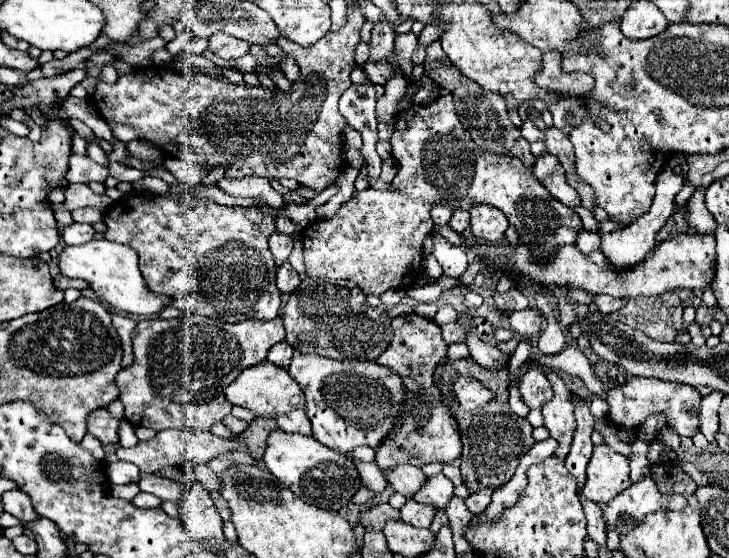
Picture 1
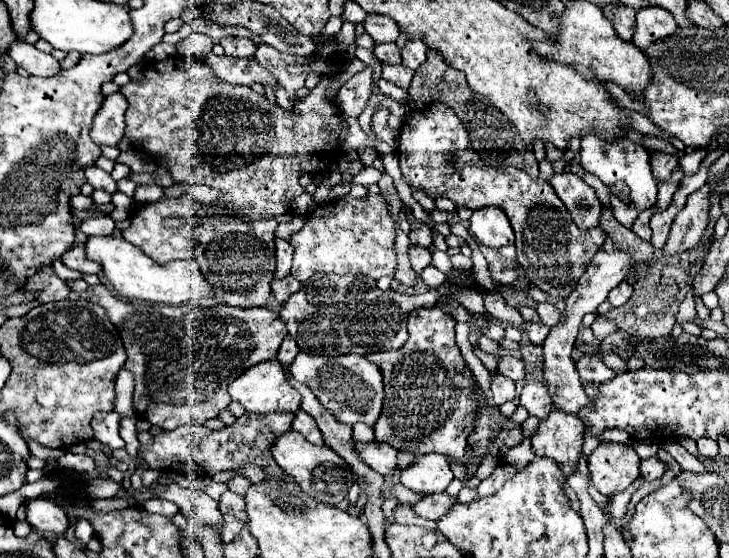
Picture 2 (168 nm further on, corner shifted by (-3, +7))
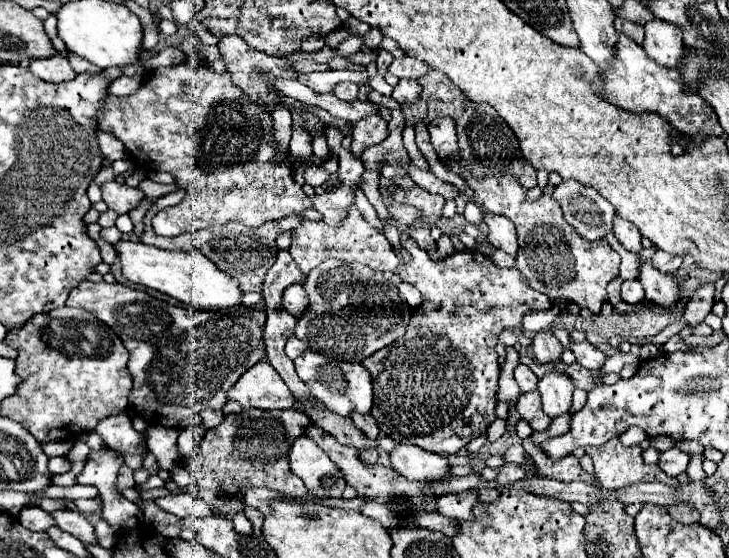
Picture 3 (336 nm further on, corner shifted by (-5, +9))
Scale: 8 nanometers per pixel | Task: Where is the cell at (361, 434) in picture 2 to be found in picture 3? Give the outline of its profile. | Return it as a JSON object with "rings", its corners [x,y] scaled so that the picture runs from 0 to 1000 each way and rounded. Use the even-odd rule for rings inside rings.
{"rings":[[[483,738],[480,742],[480,749],[483,749],[483,756],[486,756],[486,763],[502,781],[502,785],[519,785],[519,778],[521,778],[521,771],[519,771],[519,763],[516,763],[516,756],[513,756],[513,749],[510,749],[510,742],[494,742],[494,738]]]}

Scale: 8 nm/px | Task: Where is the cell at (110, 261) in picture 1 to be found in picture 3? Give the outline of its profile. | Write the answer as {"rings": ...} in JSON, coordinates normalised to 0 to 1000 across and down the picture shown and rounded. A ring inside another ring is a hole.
{"rings":[[[167,430],[159,441],[173,502],[230,527],[266,556],[313,556],[332,548],[332,520],[324,498],[299,484],[274,448],[222,448],[187,430]]]}

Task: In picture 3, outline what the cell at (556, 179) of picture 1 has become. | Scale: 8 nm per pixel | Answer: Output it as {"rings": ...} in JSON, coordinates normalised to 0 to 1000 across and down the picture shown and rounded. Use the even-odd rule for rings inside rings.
{"rings":[[[776,323],[760,337],[760,358],[768,366],[776,398],[801,430],[826,430],[840,416],[842,369],[831,362],[818,341],[796,326]]]}

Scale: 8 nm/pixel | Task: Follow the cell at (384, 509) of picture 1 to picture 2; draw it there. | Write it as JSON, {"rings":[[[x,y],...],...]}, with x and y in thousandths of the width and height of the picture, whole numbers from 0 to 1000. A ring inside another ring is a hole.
{"rings":[[[557,903],[540,910],[540,935],[546,935],[546,939],[568,939],[568,943],[582,943],[587,950],[598,950],[598,935],[590,935],[590,932],[582,932],[576,925],[571,925],[565,918],[565,910],[557,907]]]}

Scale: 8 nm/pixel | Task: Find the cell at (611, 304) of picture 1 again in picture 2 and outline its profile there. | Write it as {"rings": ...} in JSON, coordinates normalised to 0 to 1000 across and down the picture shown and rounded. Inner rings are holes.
{"rings":[[[853,505],[853,509],[845,513],[842,520],[837,520],[837,527],[834,527],[834,541],[837,541],[840,548],[853,548],[853,545],[861,541],[864,530],[867,530],[867,513],[861,513],[859,505]]]}

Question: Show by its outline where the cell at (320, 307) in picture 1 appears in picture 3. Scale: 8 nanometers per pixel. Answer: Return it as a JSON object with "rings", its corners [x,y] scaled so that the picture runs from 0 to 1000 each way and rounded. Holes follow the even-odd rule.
{"rings":[[[444,466],[439,477],[433,477],[422,491],[422,498],[417,505],[417,520],[425,534],[425,548],[422,548],[417,570],[409,570],[403,599],[414,613],[420,613],[422,627],[461,642],[461,645],[497,649],[508,634],[513,634],[521,624],[532,620],[535,613],[543,613],[546,606],[551,606],[551,599],[557,595],[557,584],[562,577],[565,556],[554,545],[543,545],[546,541],[543,516],[538,516],[538,509],[532,502],[527,502],[521,487],[513,487],[508,477],[499,477],[491,470],[475,473],[475,470],[464,470],[464,466]]]}

